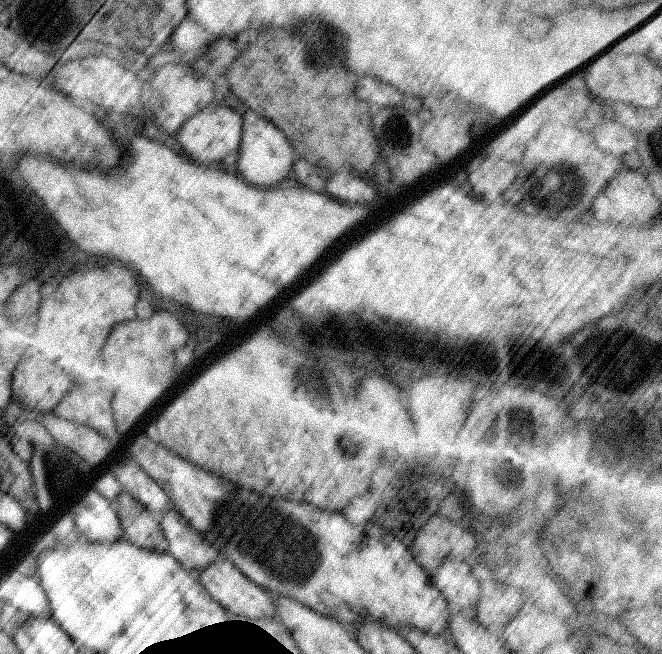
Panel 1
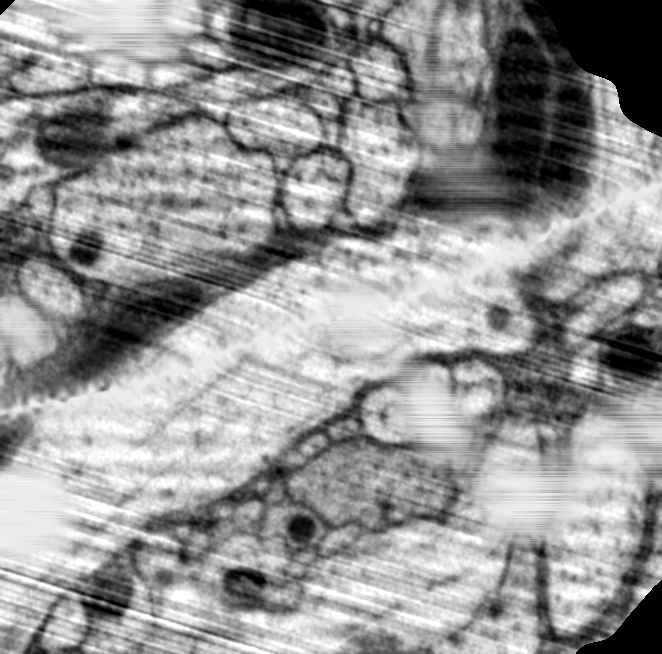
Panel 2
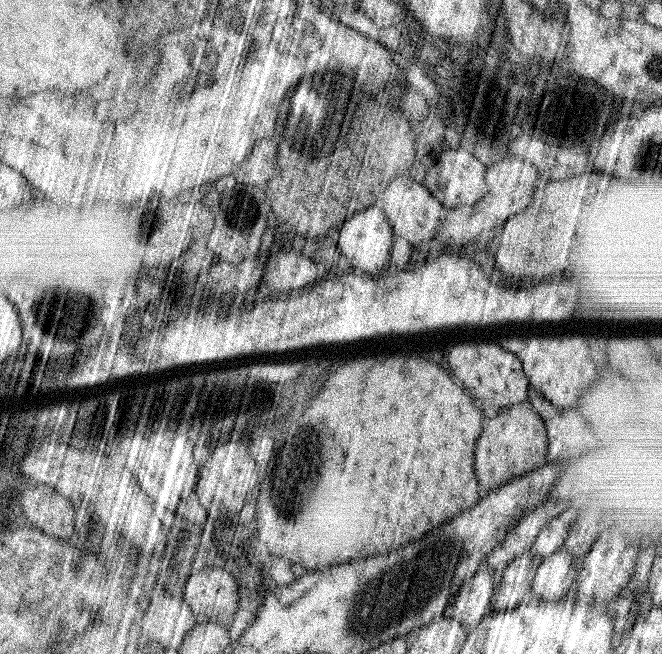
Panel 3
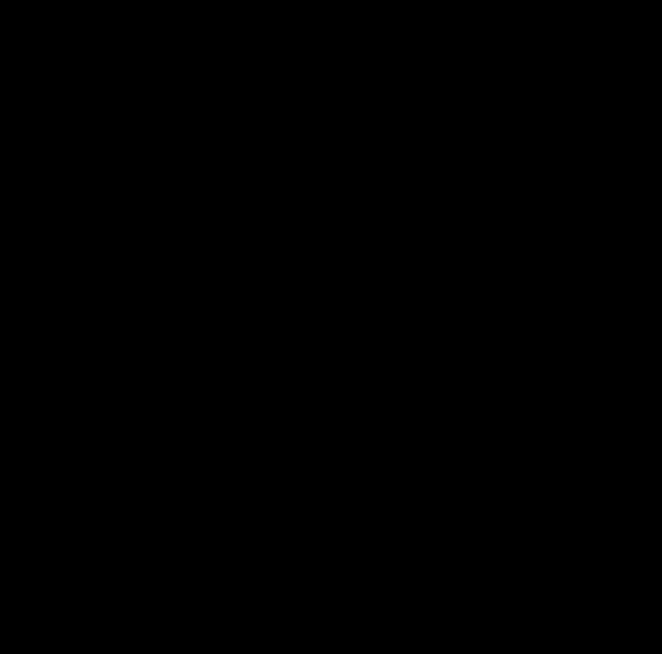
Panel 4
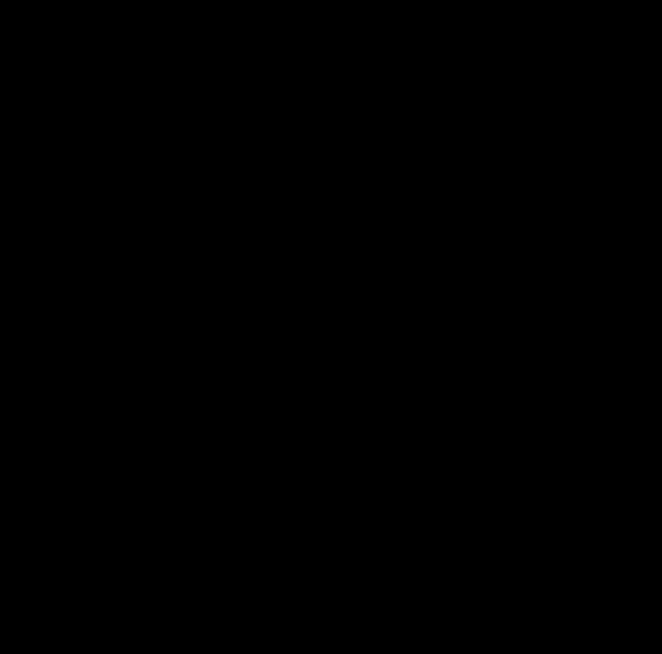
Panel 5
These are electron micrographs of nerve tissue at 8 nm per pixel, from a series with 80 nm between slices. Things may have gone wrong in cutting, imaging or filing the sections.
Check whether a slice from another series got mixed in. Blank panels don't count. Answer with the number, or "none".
none

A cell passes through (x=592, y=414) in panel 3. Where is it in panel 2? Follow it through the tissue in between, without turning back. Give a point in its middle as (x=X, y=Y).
(x=381, y=74)

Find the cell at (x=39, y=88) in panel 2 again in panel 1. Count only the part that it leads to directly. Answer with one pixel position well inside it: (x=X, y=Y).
(x=238, y=596)

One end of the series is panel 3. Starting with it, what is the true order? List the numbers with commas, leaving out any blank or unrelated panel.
3, 1, 2

